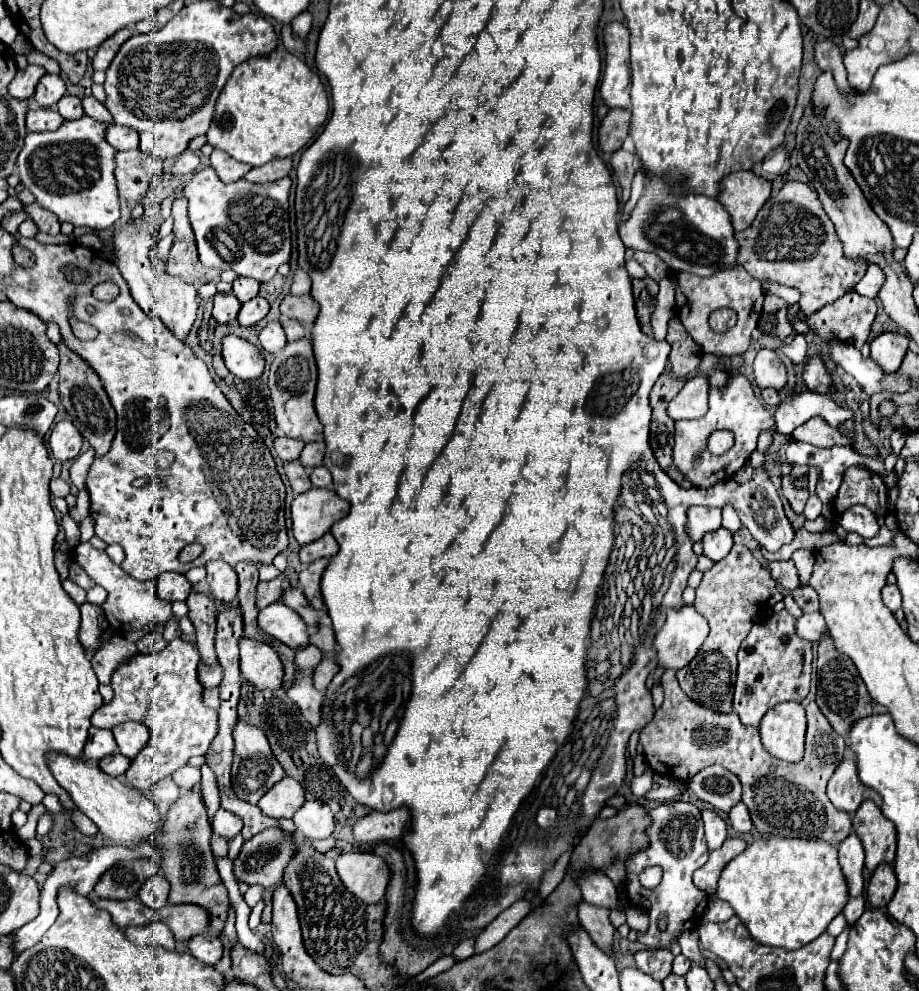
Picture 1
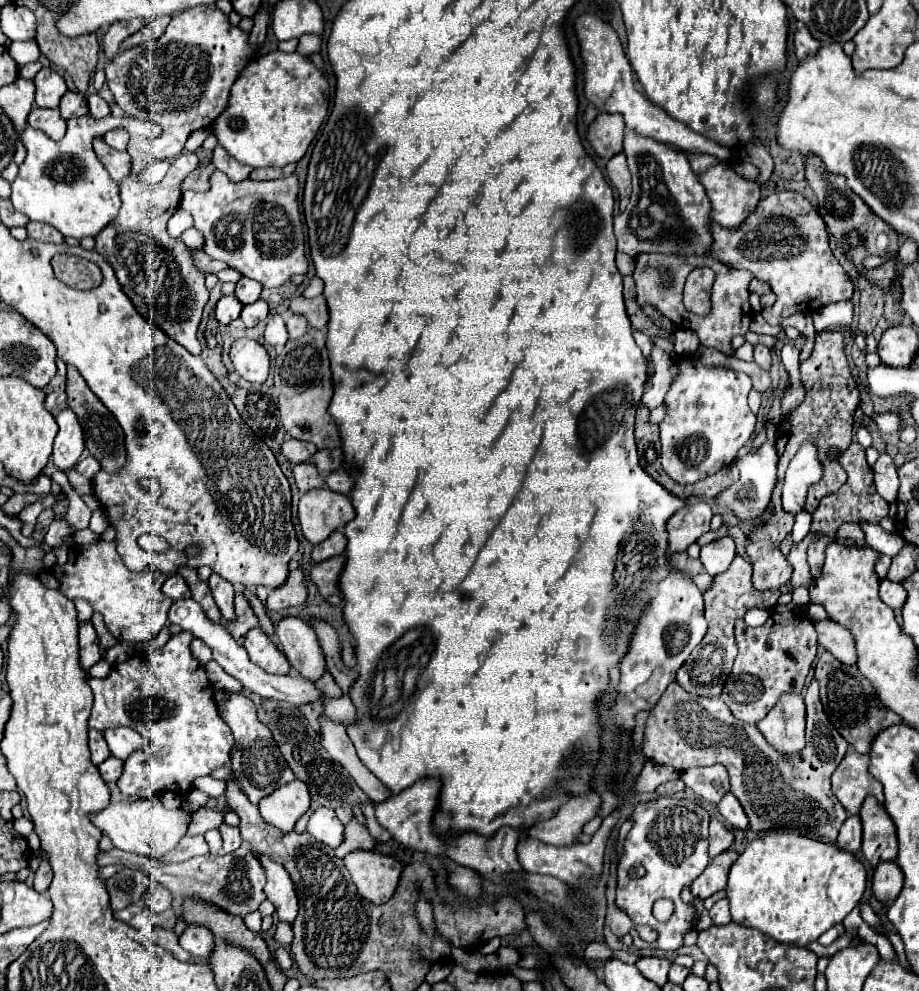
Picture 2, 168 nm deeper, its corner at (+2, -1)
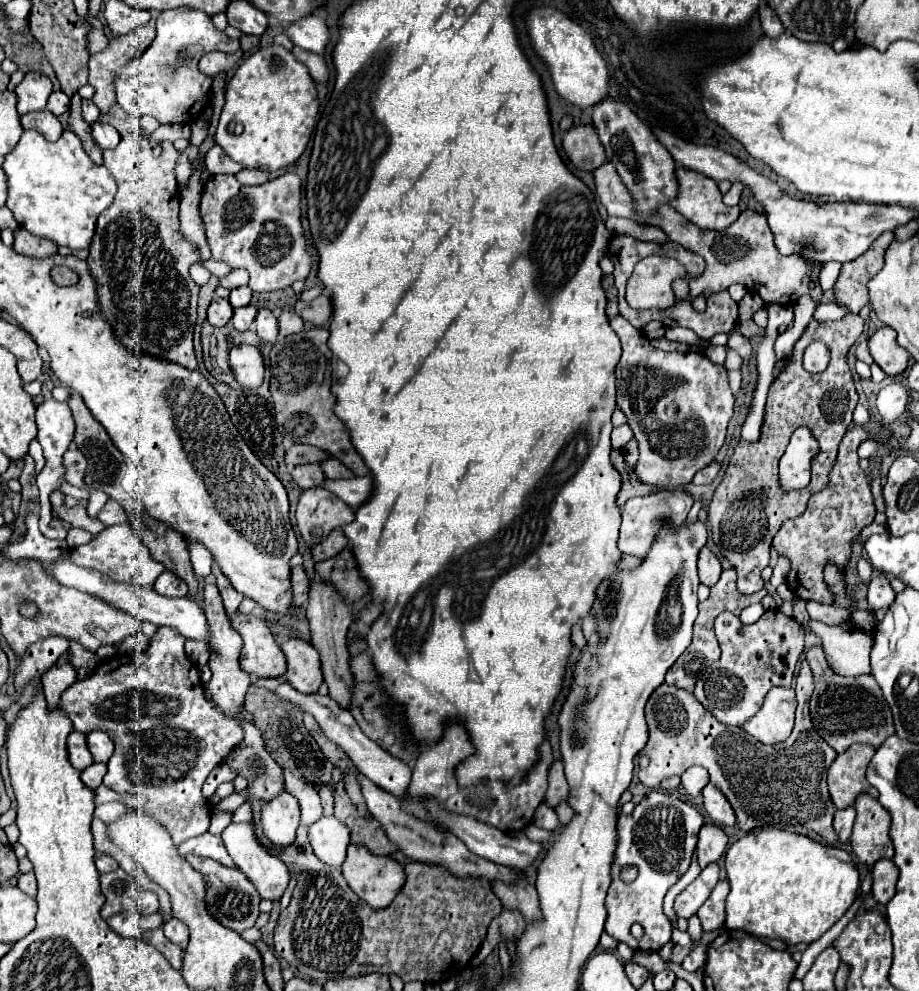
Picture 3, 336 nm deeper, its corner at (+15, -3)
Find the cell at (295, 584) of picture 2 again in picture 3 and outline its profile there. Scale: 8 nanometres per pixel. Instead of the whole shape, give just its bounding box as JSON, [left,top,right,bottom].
[292,566,310,606]

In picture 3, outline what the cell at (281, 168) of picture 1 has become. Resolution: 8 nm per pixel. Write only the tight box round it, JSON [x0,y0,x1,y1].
[236,170,282,184]

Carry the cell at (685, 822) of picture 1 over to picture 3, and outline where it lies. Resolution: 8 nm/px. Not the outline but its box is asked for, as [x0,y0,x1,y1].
[606,790,704,952]

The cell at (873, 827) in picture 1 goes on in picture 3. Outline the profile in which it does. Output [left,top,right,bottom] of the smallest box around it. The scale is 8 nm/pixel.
[850,794,894,866]

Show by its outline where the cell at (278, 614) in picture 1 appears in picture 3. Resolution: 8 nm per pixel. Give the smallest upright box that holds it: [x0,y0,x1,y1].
[282,638,324,694]

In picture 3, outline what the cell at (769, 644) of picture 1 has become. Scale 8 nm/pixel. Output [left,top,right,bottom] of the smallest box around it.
[694,610,804,726]

